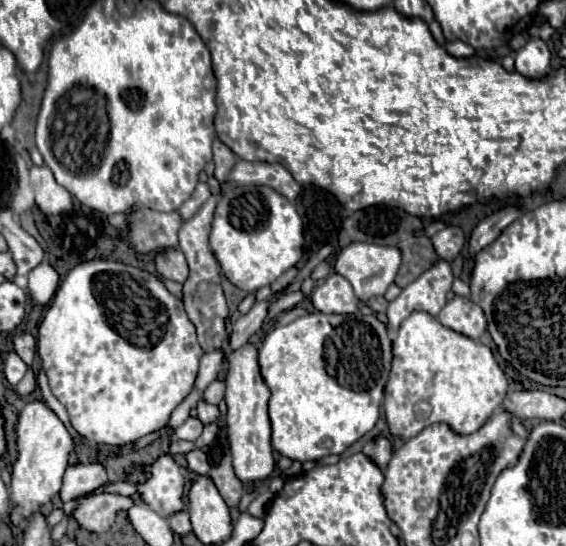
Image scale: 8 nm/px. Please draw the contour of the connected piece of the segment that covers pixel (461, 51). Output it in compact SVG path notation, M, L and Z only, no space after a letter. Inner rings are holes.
M449 41L449 43L445 45L445 49L447 49L447 53L453 55L453 57L471 57L471 55L475 53L475 49L469 47L469 45L463 43L463 41Z

